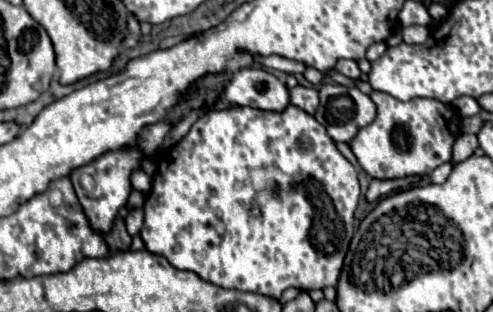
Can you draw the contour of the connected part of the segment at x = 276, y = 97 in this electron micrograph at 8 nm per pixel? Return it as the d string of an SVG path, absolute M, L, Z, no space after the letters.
M262 68L236 70L224 90L224 96L232 104L270 112L284 112L290 106L286 84Z

